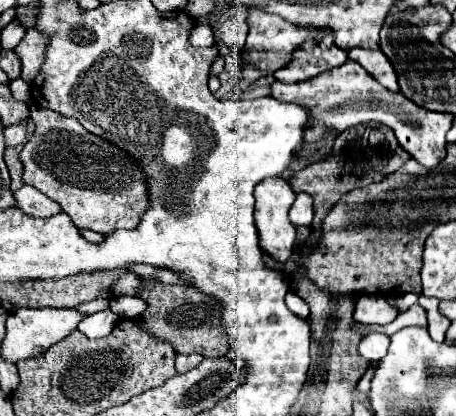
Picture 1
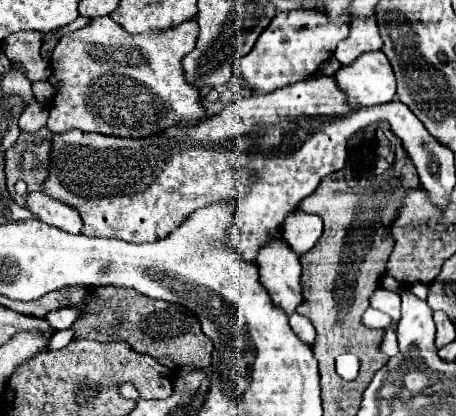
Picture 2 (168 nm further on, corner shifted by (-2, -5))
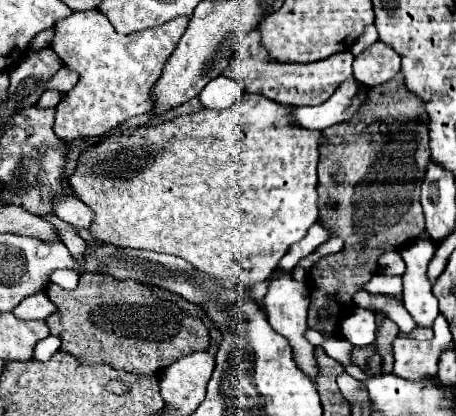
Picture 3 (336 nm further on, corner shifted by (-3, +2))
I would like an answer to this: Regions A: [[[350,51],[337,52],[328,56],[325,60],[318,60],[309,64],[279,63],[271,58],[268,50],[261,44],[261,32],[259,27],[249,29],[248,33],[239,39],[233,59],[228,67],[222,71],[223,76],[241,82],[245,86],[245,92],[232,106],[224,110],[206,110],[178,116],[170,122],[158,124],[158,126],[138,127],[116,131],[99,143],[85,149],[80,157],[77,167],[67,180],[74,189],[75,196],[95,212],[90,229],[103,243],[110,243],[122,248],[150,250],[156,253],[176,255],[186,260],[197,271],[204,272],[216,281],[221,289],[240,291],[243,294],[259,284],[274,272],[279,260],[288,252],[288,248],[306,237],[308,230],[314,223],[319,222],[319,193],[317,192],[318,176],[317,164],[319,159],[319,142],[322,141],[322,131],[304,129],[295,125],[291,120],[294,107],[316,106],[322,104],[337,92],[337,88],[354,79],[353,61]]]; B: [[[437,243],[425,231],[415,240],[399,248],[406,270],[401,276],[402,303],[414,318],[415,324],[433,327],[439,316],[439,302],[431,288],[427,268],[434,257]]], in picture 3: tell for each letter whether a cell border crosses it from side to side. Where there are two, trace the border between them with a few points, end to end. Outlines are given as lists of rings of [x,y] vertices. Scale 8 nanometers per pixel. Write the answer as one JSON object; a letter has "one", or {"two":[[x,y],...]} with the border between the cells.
{"A":{"two":[[245,92],[263,95],[275,103],[293,107]]},"B":"one"}

